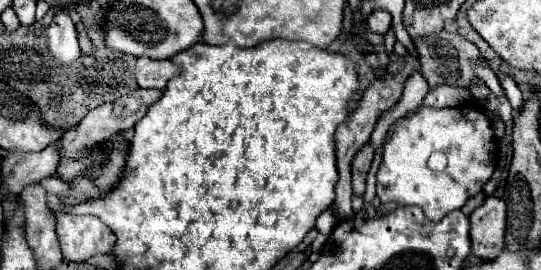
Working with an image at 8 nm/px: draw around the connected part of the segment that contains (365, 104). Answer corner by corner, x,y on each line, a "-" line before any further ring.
406,55
406,61
394,61
384,69
384,79
376,79
362,95
358,107
348,115
348,121
342,123
336,129
336,167
340,173
340,181
336,185
336,205
340,209
340,219
346,219
352,215
352,207
350,207
350,199
352,199
352,187
350,187
350,161
352,157
360,151
360,147
370,139
370,133
376,127
378,117
388,111
390,107
394,107
398,103
398,99
402,97
402,89
404,89
404,81
418,69
418,57
414,55

